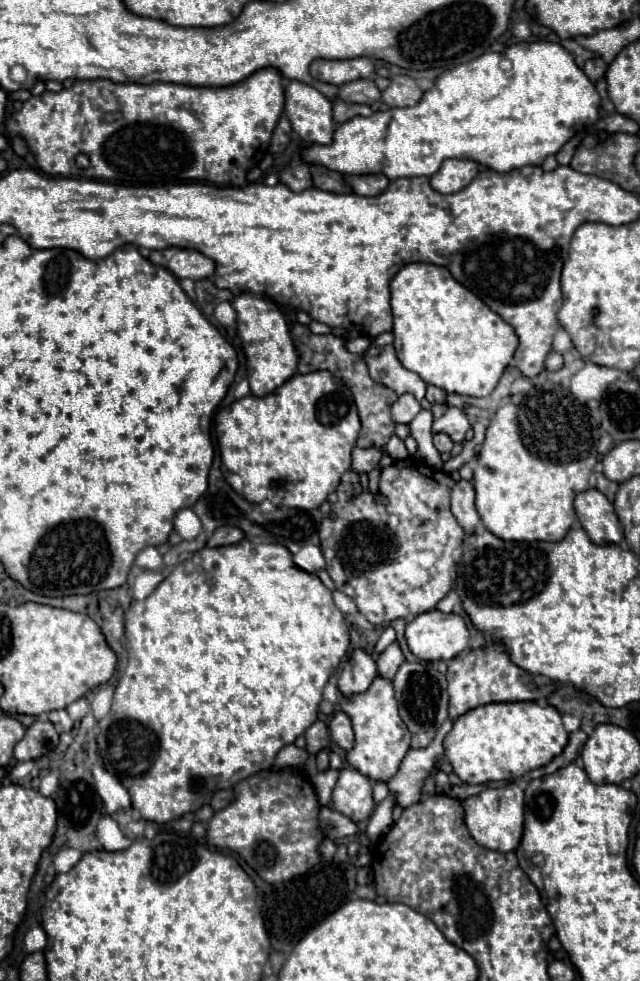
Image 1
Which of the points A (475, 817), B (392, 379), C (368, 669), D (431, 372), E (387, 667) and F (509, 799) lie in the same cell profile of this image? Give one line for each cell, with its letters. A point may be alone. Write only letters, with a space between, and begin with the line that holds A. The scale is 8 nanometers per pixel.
A F
B
C
D
E

